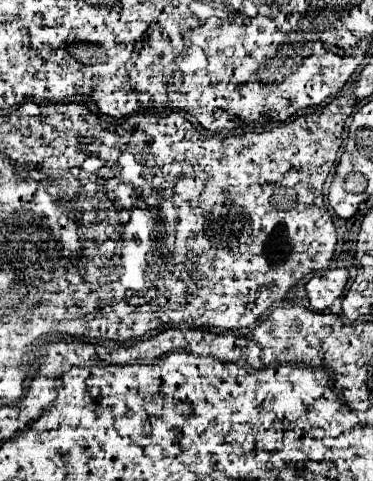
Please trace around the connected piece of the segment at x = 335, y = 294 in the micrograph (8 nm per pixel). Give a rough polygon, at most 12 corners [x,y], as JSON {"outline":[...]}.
{"outline":[[332,269],[306,283],[310,307],[330,307],[342,295],[346,269]]}

